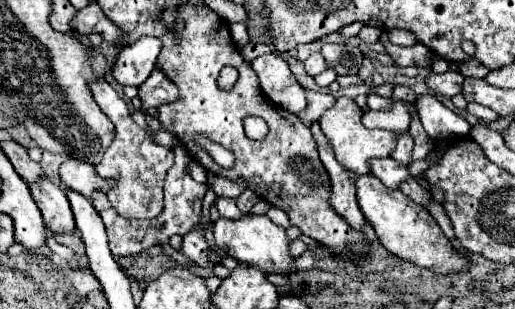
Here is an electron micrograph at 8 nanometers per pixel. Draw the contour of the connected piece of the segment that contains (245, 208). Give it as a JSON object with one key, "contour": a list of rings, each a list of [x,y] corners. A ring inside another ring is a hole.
{"contour":[[[246,188],[246,190],[236,198],[236,204],[238,204],[238,208],[240,208],[244,214],[248,214],[258,200],[260,200],[260,196],[258,196],[254,190]]]}

